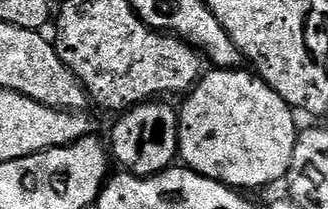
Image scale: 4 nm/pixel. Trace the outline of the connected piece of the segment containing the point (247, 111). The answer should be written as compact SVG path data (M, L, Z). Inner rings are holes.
M213 68L188 91L185 103L179 106L179 144L177 153L188 169L241 192L256 186L269 186L286 177L293 165L293 153L299 133L294 111L267 85L260 76L251 75L245 68Z

